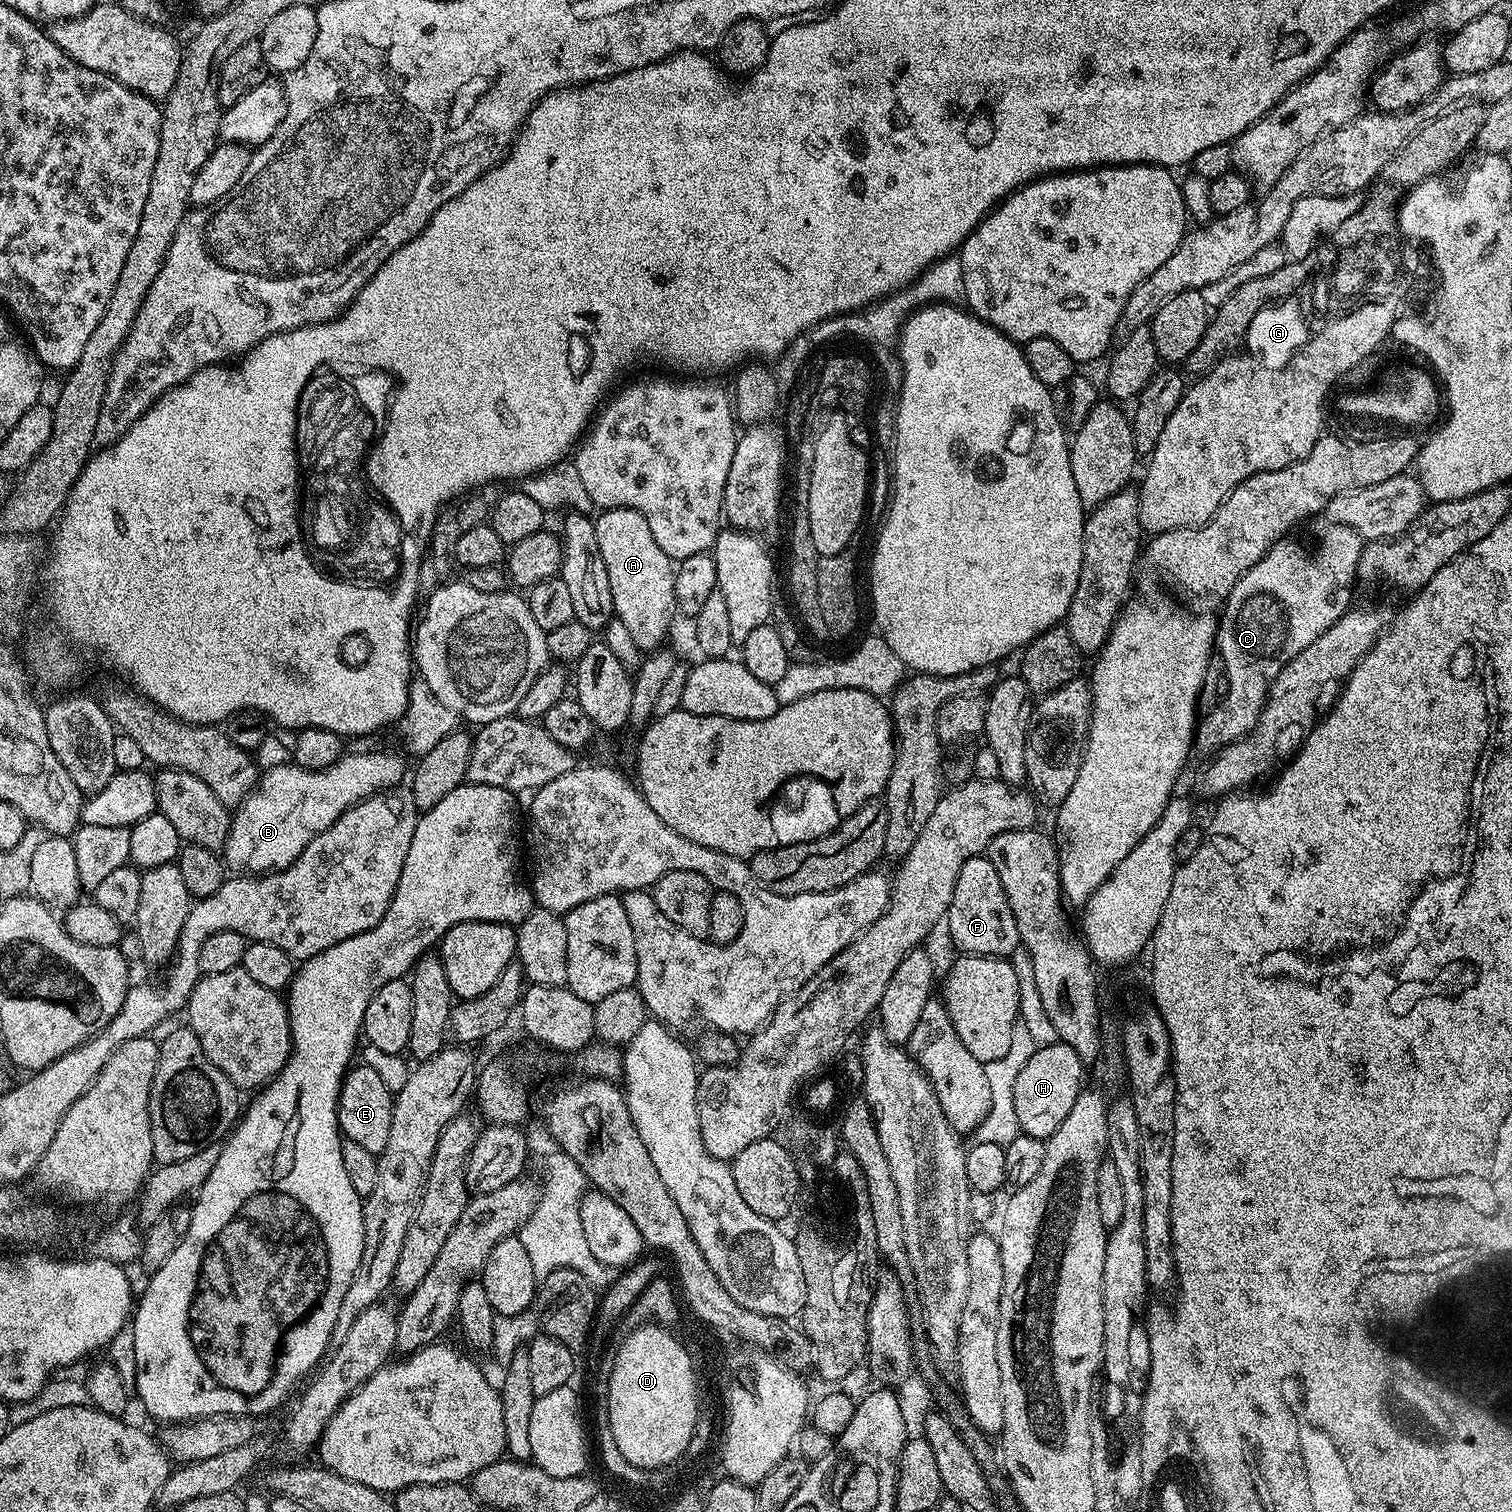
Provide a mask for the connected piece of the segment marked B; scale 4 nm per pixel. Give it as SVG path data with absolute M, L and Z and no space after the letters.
M369 750L362 754L352 754L347 753L340 757L340 759L335 760L330 766L326 766L322 770L306 770L305 768L299 768L296 763L283 764L282 766L274 766L273 768L267 769L259 777L256 783L256 787L247 793L241 799L238 807L235 809L234 815L232 816L232 824L228 828L228 837L224 843L222 849L222 859L229 869L235 870L240 874L267 874L270 872L275 872L282 868L288 868L292 863L298 859L302 854L302 850L306 850L306 846L310 843L315 836L322 834L330 826L334 826L334 822L340 815L346 810L350 810L356 804L361 804L364 800L369 800L371 796L377 796L380 792L386 792L390 788L395 788L401 783L400 780L406 776L406 768L404 772L404 764L395 756L392 752L376 752L376 750Z

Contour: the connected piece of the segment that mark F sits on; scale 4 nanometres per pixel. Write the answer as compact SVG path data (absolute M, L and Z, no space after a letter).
M981 854L974 858L970 858L966 862L966 866L962 866L962 870L958 870L958 882L954 886L954 898L950 902L950 906L946 913L946 925L947 924L949 938L960 947L959 951L964 954L971 954L973 956L1002 956L1008 958L1013 955L1011 952L1014 951L1015 948L1019 949L1021 947L1020 935L1018 934L1018 922L1014 920L1014 910L1010 908L1010 902L1004 893L1002 878L998 878L998 870L994 870L994 862L990 862L987 855Z

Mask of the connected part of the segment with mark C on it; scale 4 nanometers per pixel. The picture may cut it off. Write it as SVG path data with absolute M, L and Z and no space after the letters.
M1328 522L1320 532L1320 541L1316 549L1308 553L1300 544L1295 544L1292 538L1278 541L1262 559L1230 590L1230 594L1223 601L1224 617L1218 620L1218 660L1224 663L1224 672L1228 675L1228 697L1209 714L1199 721L1194 739L1194 748L1197 753L1208 752L1215 754L1235 740L1242 739L1256 728L1264 703L1268 701L1268 689L1272 687L1274 678L1314 638L1326 634L1342 613L1348 611L1352 600L1352 583L1357 583L1358 562L1364 553L1366 541L1356 531L1345 524Z

